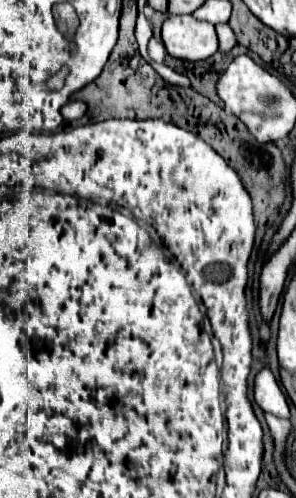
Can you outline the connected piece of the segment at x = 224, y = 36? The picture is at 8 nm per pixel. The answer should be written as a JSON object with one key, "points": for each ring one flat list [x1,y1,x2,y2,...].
{"points":[[218,24,216,32,218,32,218,40,220,40,220,52,228,52,236,46,236,36,234,36,230,24]]}

